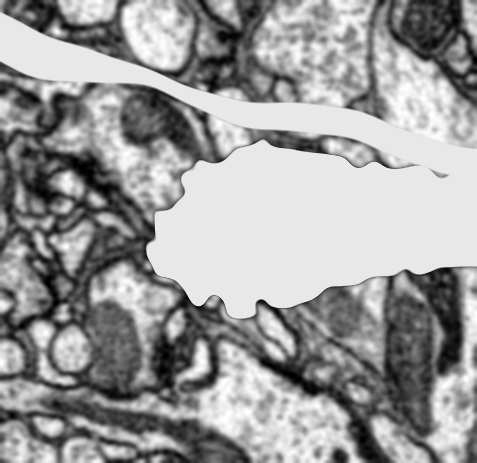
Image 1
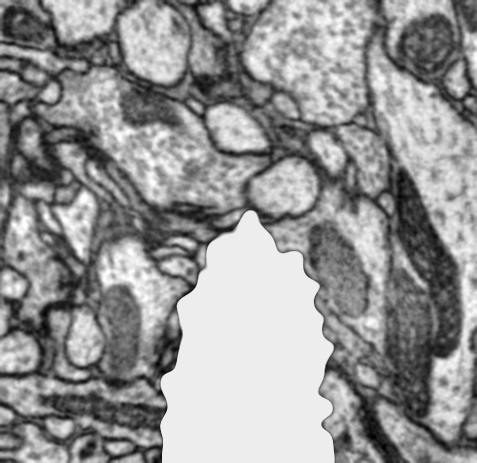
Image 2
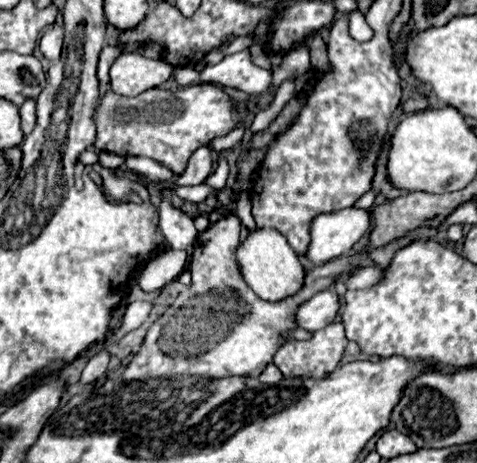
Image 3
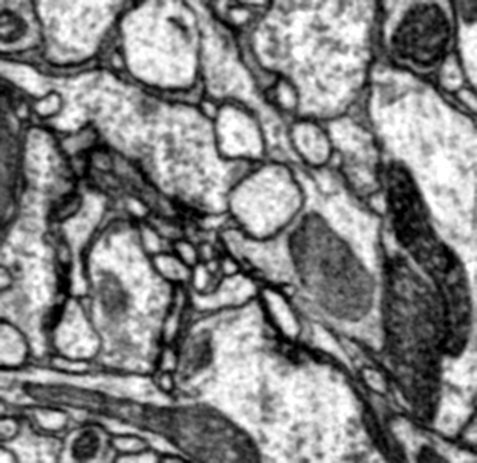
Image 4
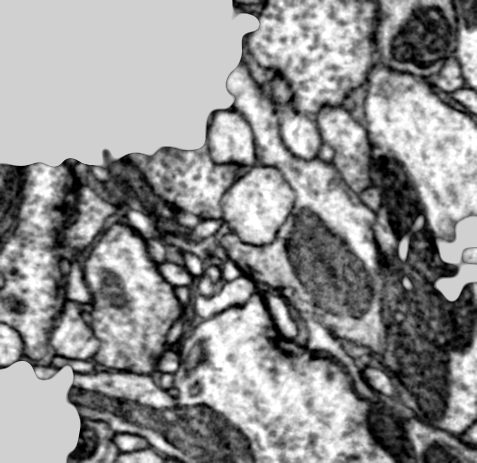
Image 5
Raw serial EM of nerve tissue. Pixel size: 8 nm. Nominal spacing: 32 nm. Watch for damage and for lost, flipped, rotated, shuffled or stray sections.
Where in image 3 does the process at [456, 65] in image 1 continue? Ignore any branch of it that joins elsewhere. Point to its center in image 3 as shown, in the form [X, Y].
[391, 443]

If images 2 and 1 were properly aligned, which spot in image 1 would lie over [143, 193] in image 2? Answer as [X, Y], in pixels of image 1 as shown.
[147, 210]

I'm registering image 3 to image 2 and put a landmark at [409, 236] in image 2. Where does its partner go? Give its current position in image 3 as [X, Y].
[242, 401]

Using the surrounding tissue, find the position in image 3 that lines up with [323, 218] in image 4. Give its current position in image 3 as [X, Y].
[252, 319]

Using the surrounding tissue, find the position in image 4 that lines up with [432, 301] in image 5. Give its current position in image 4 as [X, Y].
[428, 302]

